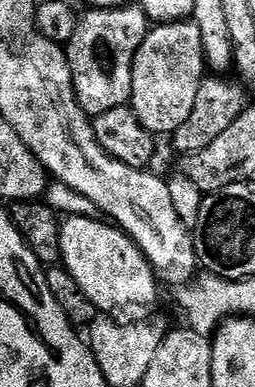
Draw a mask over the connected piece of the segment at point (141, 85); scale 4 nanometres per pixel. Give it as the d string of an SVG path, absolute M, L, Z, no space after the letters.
M179 20L173 24L157 24L146 34L142 46L138 46L138 54L134 58L134 70L132 71L132 99L130 106L146 126L146 130L157 138L171 137L173 132L190 118L194 110L194 102L198 95L198 86L202 86L206 75L204 62L204 47L202 46L202 33L198 31L195 22Z

